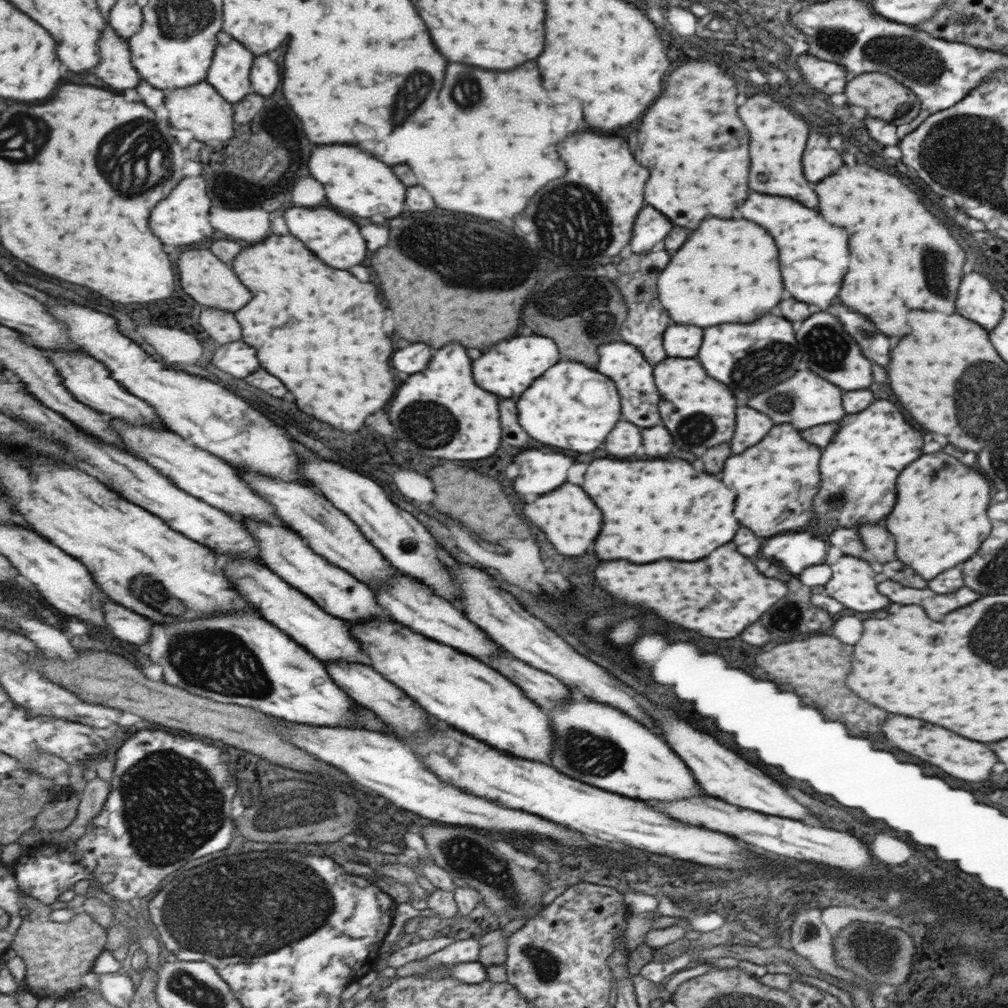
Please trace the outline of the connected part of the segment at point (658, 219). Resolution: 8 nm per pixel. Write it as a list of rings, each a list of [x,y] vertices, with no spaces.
[[[645,206],[645,212],[637,216],[637,224],[633,224],[633,244],[629,244],[633,254],[647,254],[651,248],[661,242],[671,230],[671,224],[663,214]]]

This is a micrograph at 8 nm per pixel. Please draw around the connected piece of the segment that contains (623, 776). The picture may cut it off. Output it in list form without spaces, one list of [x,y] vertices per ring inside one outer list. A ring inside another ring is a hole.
[[[569,702],[553,708],[549,718],[557,740],[557,748],[551,752],[551,764],[557,772],[573,776],[573,780],[581,780],[621,796],[633,796],[637,800],[675,802],[705,794],[693,780],[687,766],[661,738],[653,736],[647,728],[615,708],[597,702]]]

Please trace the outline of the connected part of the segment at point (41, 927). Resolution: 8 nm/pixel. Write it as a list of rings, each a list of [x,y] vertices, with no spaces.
[[[23,896],[23,900],[23,908],[29,908],[31,914],[19,928],[15,952],[27,964],[25,986],[29,988],[31,996],[37,996],[37,1000],[45,1000],[47,996],[55,996],[55,1002],[73,1000],[75,992],[83,988],[81,978],[89,972],[95,972],[99,956],[107,950],[109,930],[87,912],[81,912],[67,924],[59,924],[57,920],[49,920],[49,914],[53,912],[49,910],[49,904],[43,904],[31,896]]]

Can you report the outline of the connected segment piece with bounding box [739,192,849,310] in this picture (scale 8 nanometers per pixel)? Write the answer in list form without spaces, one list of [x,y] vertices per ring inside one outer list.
[[[751,192],[739,212],[745,220],[753,220],[755,224],[761,224],[761,228],[769,228],[769,234],[779,250],[779,270],[785,290],[799,302],[819,306],[821,310],[829,308],[849,266],[847,232],[827,224],[819,214],[815,216],[813,210],[797,204],[795,200],[781,196]]]

